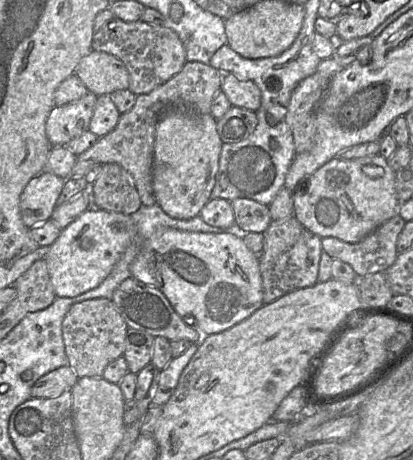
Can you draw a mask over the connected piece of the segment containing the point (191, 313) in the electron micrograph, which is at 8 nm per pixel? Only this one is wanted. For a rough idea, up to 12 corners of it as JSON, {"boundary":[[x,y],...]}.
{"boundary":[[158,230],[130,266],[203,336],[263,304],[234,232]]}

